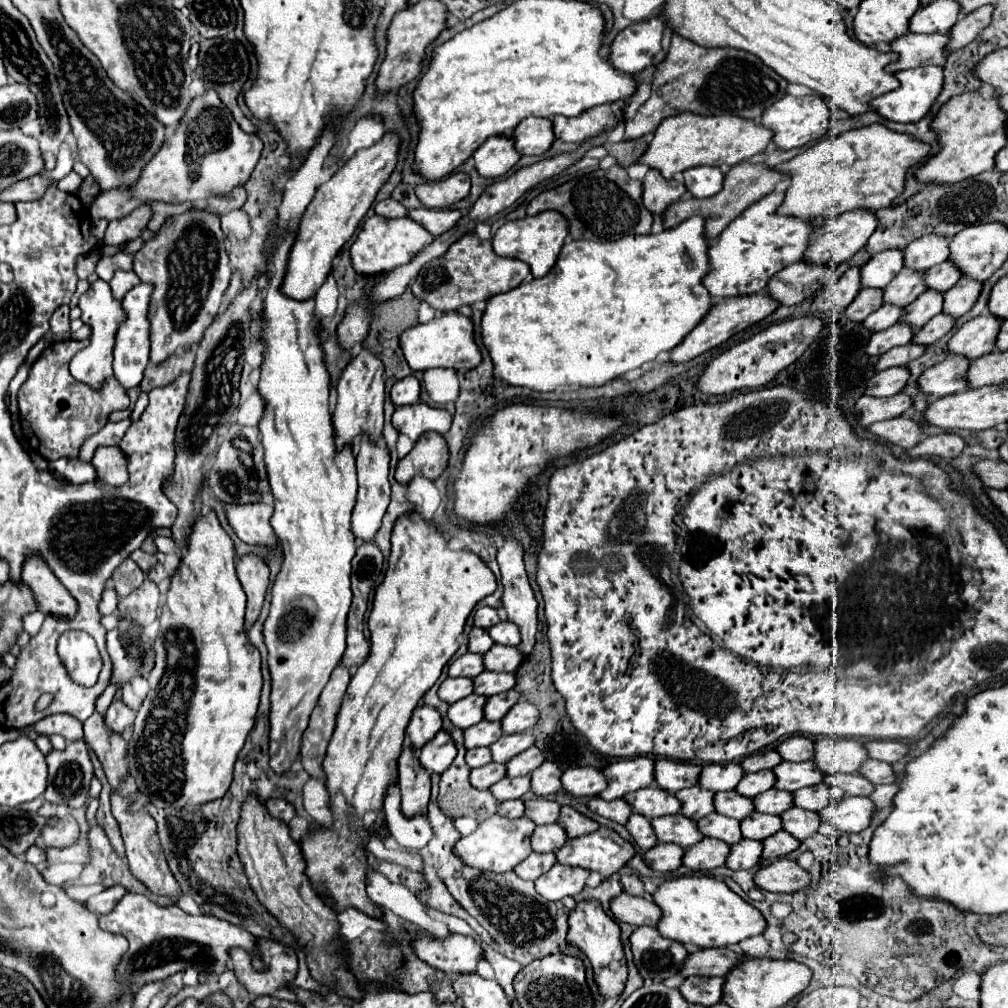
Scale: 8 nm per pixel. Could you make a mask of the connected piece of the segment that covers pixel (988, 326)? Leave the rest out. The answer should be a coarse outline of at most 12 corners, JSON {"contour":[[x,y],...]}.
{"contour":[[992,312],[968,320],[948,342],[970,360],[996,350],[1002,320]]}

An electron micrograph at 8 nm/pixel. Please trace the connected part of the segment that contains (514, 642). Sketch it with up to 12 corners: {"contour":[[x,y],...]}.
{"contour":[[512,622],[488,630],[496,644],[520,646],[520,630]]}

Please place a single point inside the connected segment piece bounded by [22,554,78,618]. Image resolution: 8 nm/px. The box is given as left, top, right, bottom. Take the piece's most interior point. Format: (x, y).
(55, 600)

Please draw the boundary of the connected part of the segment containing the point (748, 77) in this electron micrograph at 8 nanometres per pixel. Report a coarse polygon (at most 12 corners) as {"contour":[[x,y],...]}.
{"contour":[[674,34],[624,140],[682,112],[758,124],[788,82]]}

